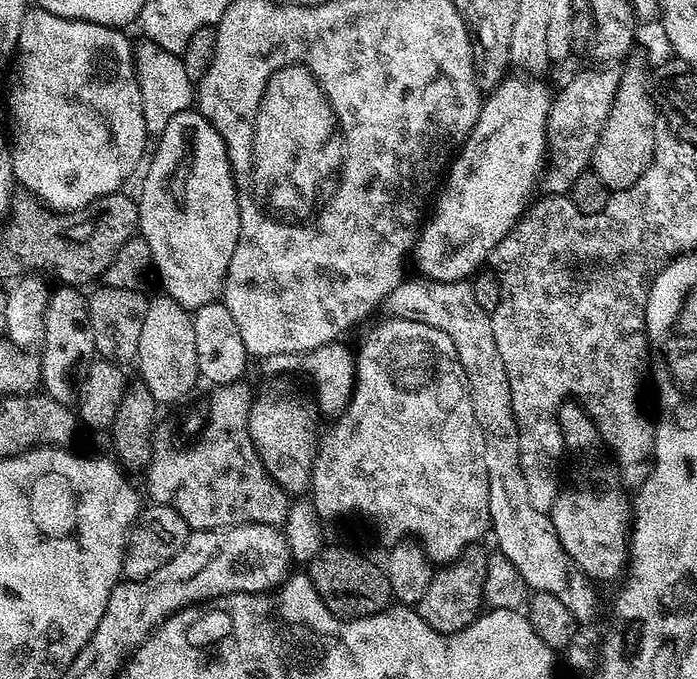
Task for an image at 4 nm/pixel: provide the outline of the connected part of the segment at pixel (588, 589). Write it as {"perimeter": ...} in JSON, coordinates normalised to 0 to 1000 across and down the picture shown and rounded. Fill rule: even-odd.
{"perimeter":[[[581,409],[575,412],[574,420],[565,427],[560,427],[560,433],[549,442],[548,454],[558,467],[570,471],[598,471],[605,474],[611,480],[623,480],[623,486],[634,486],[640,492],[640,498],[646,498],[646,504],[651,504],[651,515],[657,515],[657,527],[663,533],[663,539],[669,545],[669,557],[671,558],[671,567],[674,568],[674,577],[677,580],[677,591],[680,592],[680,613],[686,616],[686,627],[692,627],[694,635],[694,644],[697,645],[697,686],[700,692],[700,703],[703,704],[703,745],[700,747],[700,756],[706,764],[703,773],[704,788],[712,788],[712,801],[714,806],[716,817],[726,820],[732,828],[737,828],[737,837],[749,845],[749,851],[756,857],[759,867],[763,872],[782,872],[783,875],[795,875],[795,881],[801,881],[808,890],[812,891],[812,898],[818,898],[818,904],[824,904],[828,920],[848,920],[855,907],[855,894],[859,892],[861,884],[855,879],[857,862],[852,859],[849,850],[839,845],[828,831],[818,822],[818,816],[806,804],[806,798],[801,792],[801,786],[795,781],[792,773],[791,758],[778,751],[772,751],[772,745],[766,745],[766,739],[760,739],[760,723],[753,723],[752,707],[746,703],[746,688],[743,688],[746,675],[742,670],[742,649],[740,649],[740,632],[736,630],[735,617],[737,616],[737,598],[735,596],[735,588],[732,586],[732,557],[726,557],[726,539],[720,539],[720,521],[714,521],[714,504],[709,504],[709,486],[706,485],[706,467],[702,461],[694,459],[690,451],[681,445],[680,427],[676,417],[671,412],[647,412],[646,415],[634,415],[633,412],[617,412],[613,409]]]}

